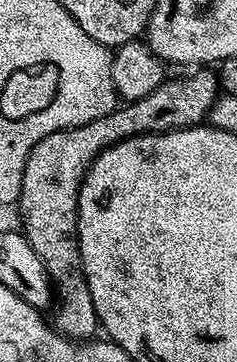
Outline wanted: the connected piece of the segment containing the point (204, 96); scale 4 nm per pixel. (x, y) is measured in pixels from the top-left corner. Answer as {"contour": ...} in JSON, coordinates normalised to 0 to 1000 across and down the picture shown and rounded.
{"contour":[[[823,188],[776,204],[789,204],[776,215],[709,213],[662,243],[646,243],[629,265],[595,265],[595,276],[506,290],[443,320],[376,331],[376,343],[295,348],[257,365],[207,365],[207,376],[139,398],[139,420],[122,420],[122,442],[105,442],[105,486],[89,486],[89,541],[72,561],[80,602],[97,610],[89,635],[114,649],[114,669],[139,696],[173,707],[198,760],[215,765],[224,801],[241,815],[224,898],[287,934],[367,939],[397,925],[384,923],[397,912],[422,909],[418,876],[392,851],[392,818],[376,818],[376,785],[359,773],[333,693],[333,533],[367,467],[426,417],[532,381],[574,381],[582,370],[709,370],[722,359],[776,359],[785,348],[844,345],[886,318],[911,271],[928,268],[924,221],[911,196],[890,188]]]}

